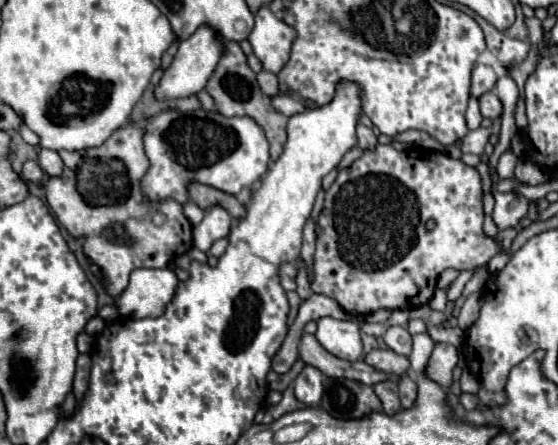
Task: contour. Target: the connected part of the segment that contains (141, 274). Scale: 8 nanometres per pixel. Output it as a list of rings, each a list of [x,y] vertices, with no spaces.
[[[139,268],[131,272],[129,286],[117,296],[115,308],[121,318],[159,316],[165,304],[171,302],[177,282],[173,270]]]

